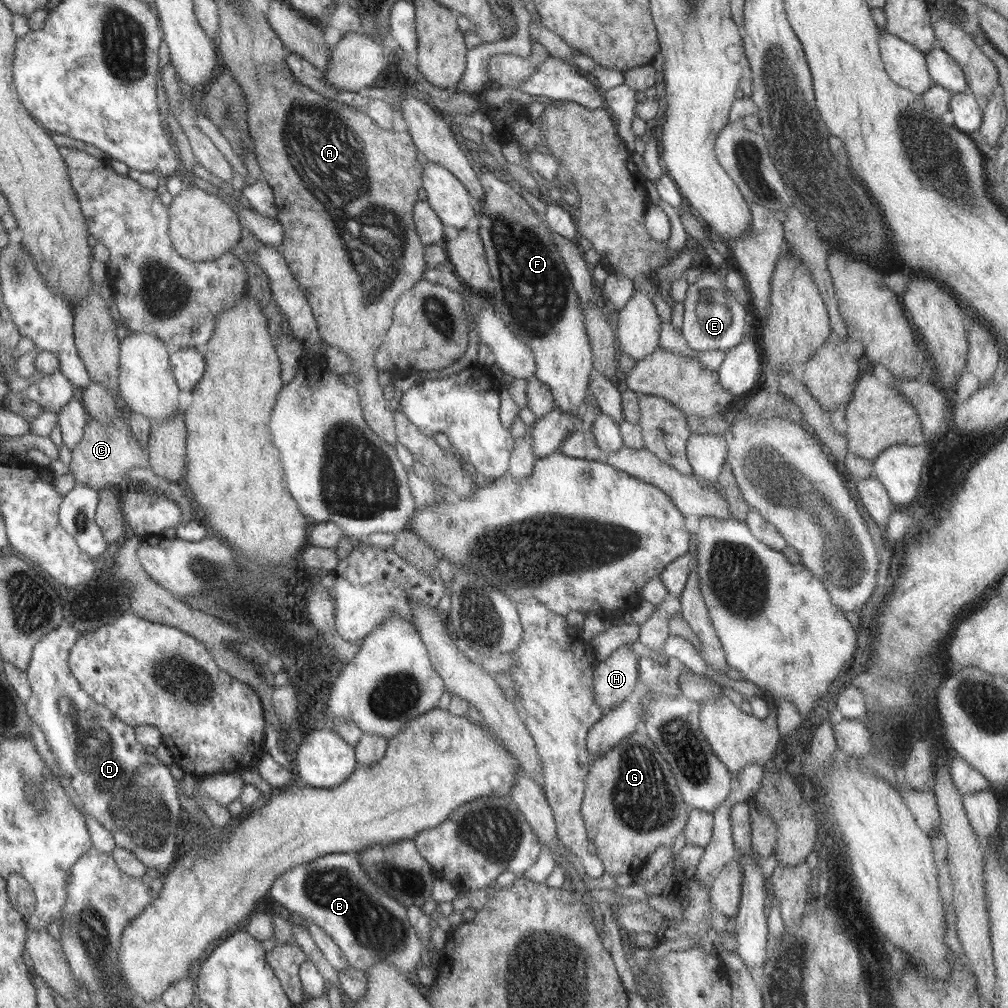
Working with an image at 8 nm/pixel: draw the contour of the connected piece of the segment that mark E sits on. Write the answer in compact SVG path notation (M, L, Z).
M706 272L697 282L689 285L684 305L682 336L696 354L710 351L728 352L737 346L747 328L746 309L735 301L734 294L726 287L718 273Z

